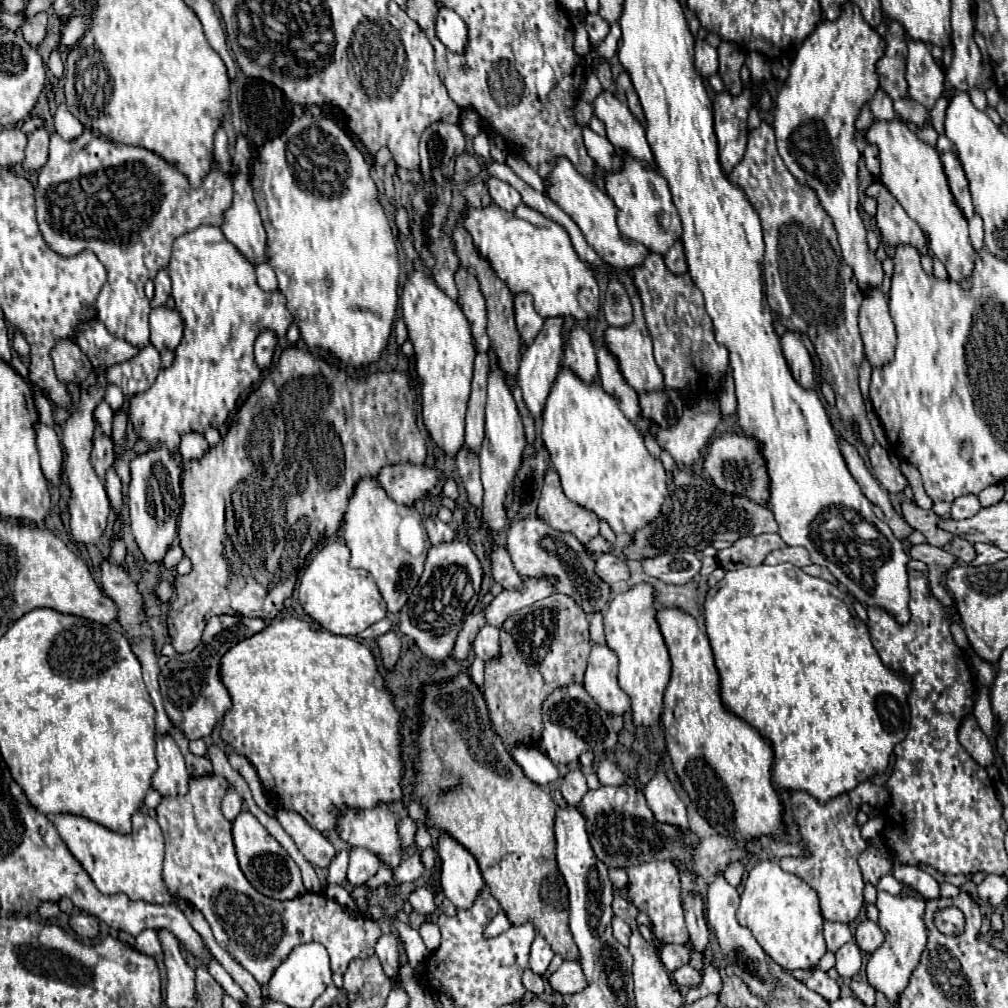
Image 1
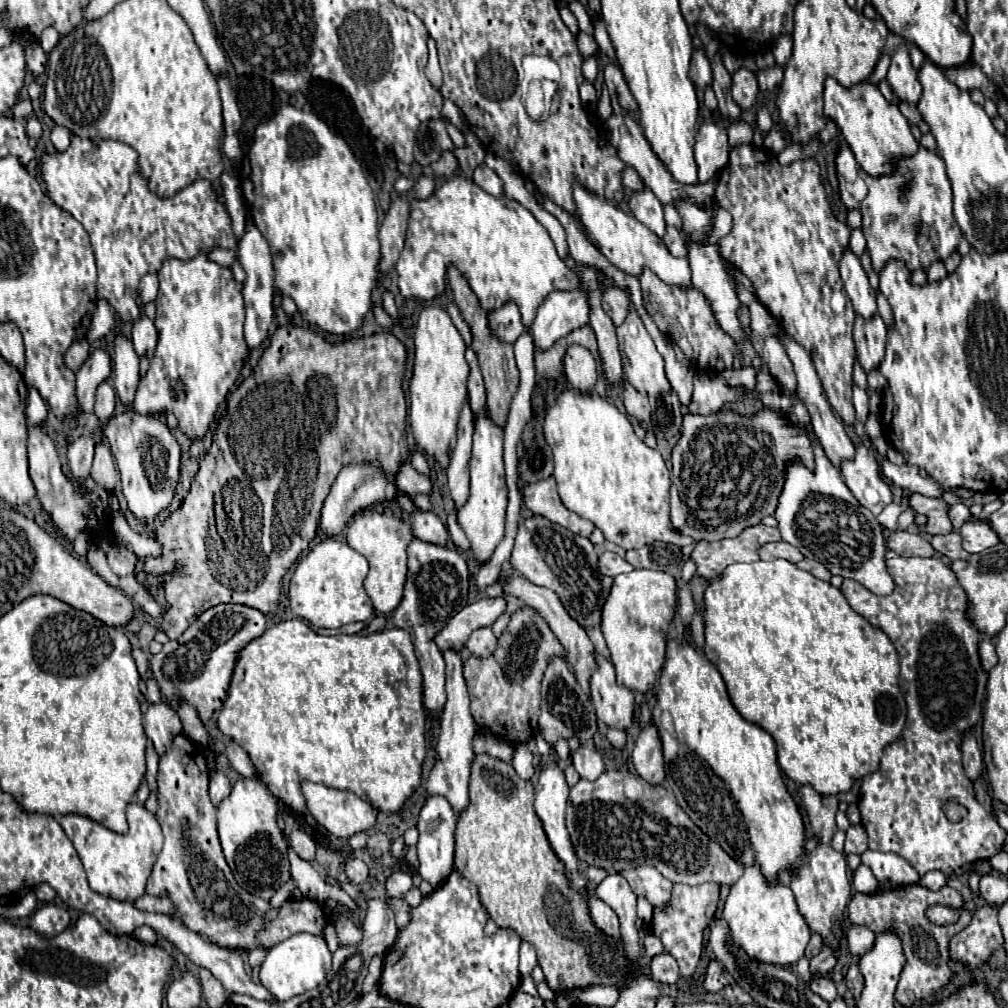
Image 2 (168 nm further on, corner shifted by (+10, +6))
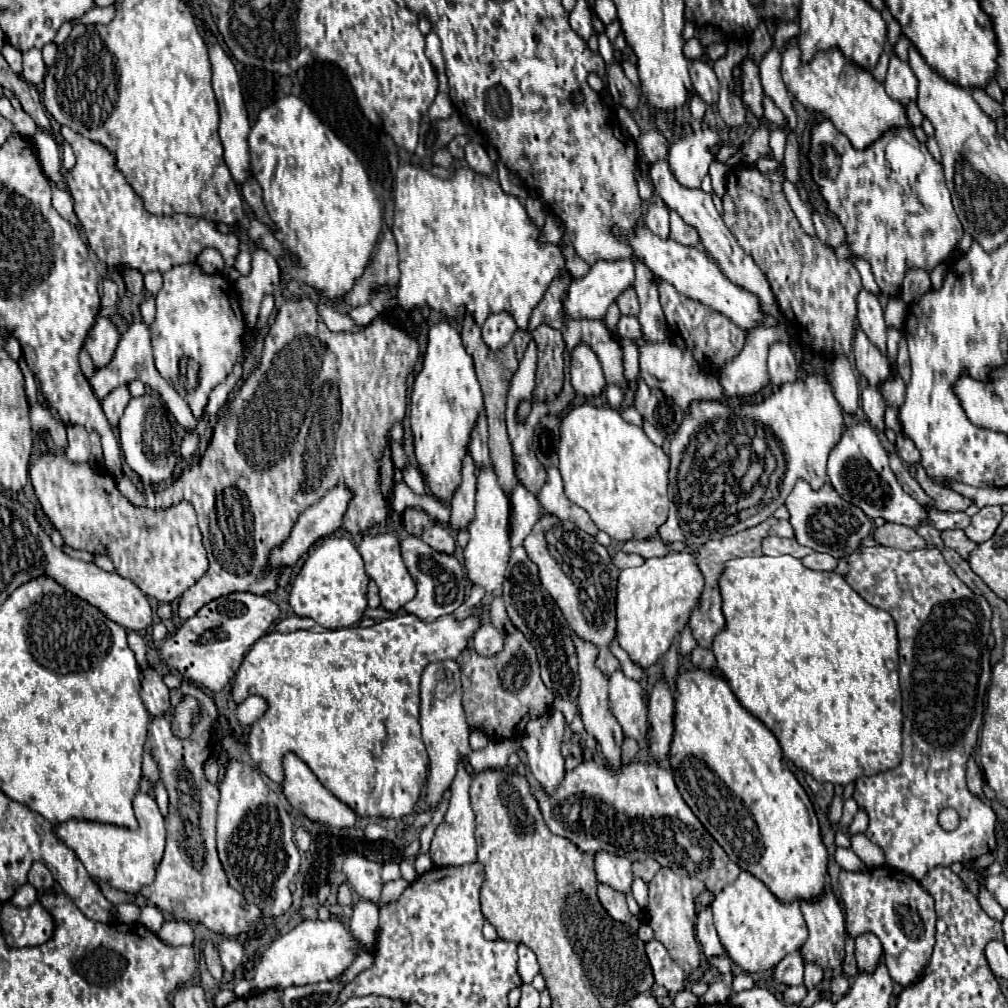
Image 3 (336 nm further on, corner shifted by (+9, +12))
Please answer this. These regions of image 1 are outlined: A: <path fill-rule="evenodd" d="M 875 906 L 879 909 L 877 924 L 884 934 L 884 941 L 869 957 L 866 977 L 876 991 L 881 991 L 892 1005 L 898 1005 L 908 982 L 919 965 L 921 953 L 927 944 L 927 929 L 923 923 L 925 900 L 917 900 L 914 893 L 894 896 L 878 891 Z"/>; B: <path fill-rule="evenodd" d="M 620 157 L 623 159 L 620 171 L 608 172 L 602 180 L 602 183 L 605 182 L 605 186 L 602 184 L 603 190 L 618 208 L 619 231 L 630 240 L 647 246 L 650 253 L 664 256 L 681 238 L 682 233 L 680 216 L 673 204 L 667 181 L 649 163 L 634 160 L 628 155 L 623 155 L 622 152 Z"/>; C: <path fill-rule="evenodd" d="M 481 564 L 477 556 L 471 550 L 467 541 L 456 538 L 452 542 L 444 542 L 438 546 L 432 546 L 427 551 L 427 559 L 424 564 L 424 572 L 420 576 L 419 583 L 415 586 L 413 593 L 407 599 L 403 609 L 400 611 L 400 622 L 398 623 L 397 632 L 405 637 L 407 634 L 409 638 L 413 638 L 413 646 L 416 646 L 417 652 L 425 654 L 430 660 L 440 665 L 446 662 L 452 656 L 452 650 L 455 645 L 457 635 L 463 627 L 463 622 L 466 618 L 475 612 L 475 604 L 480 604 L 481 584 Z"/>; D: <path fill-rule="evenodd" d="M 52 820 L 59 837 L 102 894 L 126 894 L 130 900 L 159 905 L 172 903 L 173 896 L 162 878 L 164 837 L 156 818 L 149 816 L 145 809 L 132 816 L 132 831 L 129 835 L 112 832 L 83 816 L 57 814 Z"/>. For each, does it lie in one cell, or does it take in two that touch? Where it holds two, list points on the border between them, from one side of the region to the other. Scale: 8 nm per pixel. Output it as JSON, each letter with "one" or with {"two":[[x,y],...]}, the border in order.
{"A":"one","B":"one","C":"one","D":"one"}

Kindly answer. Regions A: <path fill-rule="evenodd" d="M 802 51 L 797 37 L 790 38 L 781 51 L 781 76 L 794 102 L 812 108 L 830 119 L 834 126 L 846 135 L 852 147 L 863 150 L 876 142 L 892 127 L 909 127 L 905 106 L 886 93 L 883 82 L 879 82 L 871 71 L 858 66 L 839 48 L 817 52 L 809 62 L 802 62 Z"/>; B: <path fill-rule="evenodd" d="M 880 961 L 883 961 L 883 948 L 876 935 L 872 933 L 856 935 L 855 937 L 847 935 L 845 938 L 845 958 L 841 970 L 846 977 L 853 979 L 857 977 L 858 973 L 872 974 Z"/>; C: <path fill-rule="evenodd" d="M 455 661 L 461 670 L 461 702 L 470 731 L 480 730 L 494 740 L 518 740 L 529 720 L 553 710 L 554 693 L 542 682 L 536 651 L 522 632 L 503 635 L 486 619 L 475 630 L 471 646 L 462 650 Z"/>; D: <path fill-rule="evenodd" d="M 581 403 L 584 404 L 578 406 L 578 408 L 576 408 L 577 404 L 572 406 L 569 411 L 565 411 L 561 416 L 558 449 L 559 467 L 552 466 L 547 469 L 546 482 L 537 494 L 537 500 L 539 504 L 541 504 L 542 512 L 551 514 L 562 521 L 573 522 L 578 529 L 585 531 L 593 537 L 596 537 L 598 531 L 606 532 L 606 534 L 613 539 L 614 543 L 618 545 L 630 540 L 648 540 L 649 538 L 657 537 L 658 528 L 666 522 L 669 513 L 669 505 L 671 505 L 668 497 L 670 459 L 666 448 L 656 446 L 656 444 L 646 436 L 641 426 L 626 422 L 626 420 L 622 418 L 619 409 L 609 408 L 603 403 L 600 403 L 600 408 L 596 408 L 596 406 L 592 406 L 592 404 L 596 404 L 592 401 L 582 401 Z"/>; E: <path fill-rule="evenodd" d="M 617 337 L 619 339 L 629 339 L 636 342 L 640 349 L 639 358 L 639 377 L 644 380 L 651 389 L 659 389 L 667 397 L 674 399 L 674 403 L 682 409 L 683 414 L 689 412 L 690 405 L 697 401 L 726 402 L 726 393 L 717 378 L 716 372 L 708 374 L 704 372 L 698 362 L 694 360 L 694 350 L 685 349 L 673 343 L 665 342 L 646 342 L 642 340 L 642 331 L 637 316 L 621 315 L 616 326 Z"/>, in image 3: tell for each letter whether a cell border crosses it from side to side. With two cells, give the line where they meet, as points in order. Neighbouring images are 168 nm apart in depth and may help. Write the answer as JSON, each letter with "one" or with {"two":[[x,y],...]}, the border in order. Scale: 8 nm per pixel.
{"A":"one","B":{"two":[[855,937],[854,961],[859,972]]},"C":{"two":[[505,635],[502,648],[493,655],[480,655],[471,645]]},"D":{"two":[[559,467],[565,495],[587,513],[599,530]]},"E":"one"}

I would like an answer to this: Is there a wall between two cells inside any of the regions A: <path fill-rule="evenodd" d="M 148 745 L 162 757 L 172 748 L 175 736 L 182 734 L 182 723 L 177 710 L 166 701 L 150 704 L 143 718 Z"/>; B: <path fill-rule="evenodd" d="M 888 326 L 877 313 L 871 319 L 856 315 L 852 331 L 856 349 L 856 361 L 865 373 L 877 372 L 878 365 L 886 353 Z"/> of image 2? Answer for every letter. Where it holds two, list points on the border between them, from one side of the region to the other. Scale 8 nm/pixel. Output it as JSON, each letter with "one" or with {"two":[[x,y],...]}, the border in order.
{"A":"one","B":"one"}

